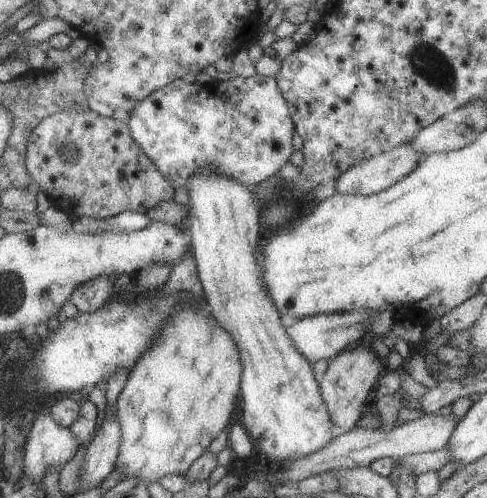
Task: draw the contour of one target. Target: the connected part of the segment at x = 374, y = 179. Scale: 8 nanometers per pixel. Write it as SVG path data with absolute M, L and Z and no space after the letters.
M407 143L381 152L345 170L335 180L335 191L349 195L376 194L407 176L422 158L422 154L409 148Z

